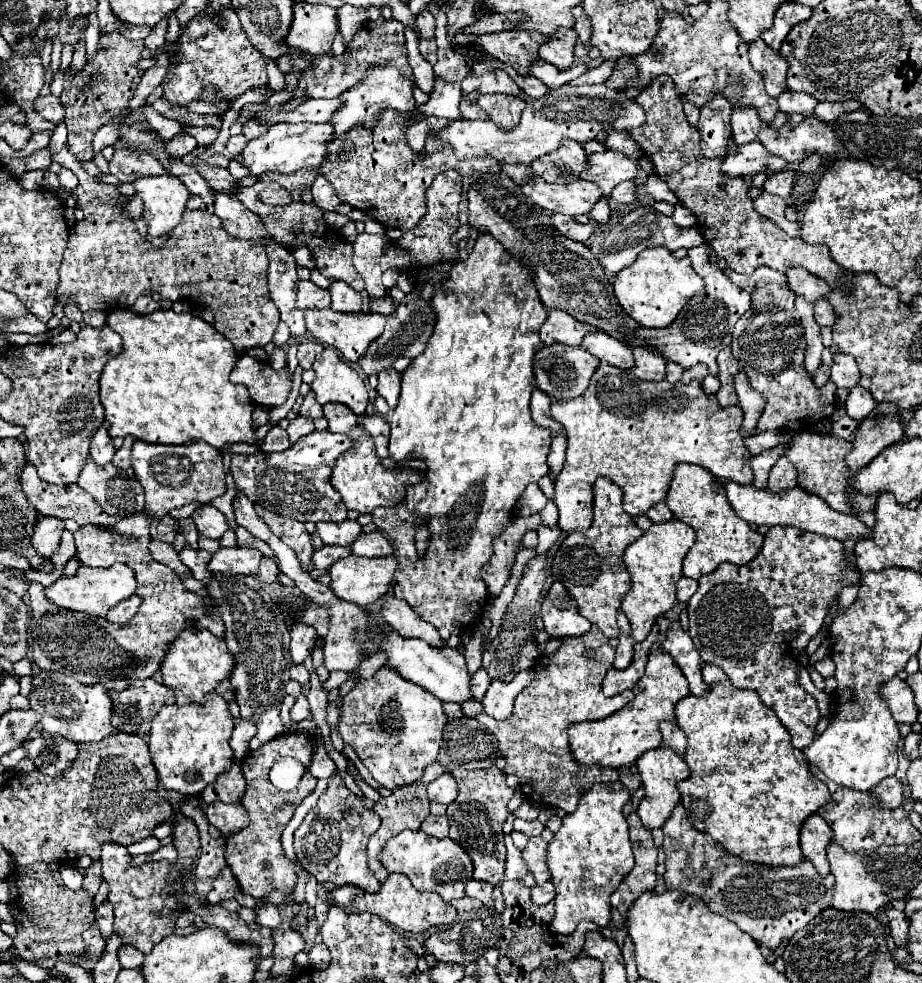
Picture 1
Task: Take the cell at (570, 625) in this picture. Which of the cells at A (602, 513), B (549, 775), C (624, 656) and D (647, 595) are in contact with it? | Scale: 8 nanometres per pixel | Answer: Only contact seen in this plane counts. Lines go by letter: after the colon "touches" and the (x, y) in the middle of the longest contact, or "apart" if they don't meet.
A: touches (575, 601)
B: touches (578, 635)
C: apart
D: apart

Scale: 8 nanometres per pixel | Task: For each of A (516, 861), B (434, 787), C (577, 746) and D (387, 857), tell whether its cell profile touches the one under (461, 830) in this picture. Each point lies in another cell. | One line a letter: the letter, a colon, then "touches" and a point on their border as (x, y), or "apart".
A: touches (505, 857)
B: touches (457, 788)
C: apart
D: touches (466, 852)

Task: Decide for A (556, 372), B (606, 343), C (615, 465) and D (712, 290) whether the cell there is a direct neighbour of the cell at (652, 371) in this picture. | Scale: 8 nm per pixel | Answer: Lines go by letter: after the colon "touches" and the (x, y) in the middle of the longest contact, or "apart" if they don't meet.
A: apart
B: touches (633, 358)
C: touches (643, 379)
D: touches (659, 353)

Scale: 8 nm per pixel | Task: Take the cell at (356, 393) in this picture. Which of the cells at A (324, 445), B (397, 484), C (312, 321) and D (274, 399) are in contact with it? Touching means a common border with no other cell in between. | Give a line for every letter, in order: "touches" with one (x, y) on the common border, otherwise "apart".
A: apart
B: touches (344, 405)
C: touches (340, 354)
D: apart

